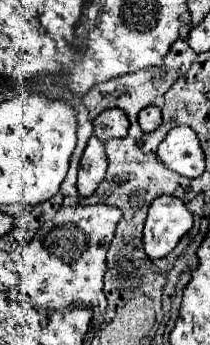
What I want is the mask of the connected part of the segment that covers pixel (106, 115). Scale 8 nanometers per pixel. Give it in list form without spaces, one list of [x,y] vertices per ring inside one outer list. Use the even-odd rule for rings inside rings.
[[[104,109],[94,119],[94,135],[100,137],[100,141],[108,141],[112,137],[126,137],[128,133],[128,117],[120,109]]]

